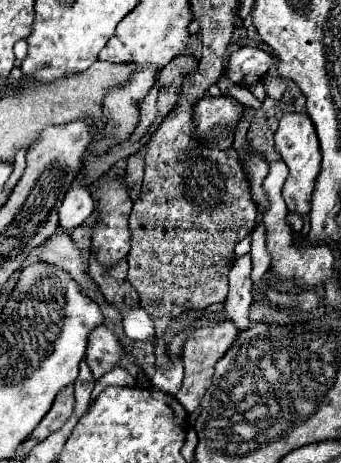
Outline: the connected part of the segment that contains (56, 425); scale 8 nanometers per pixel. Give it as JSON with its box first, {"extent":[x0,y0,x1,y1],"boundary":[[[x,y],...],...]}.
{"extent":[28,385,74,441],"boundary":[[[70,385],[70,387],[64,387],[64,389],[56,395],[52,409],[44,415],[44,419],[36,425],[34,433],[32,433],[28,439],[38,439],[38,441],[42,441],[42,439],[46,439],[50,433],[58,431],[58,429],[66,423],[66,419],[70,417],[72,405],[74,405],[74,387]]]}

